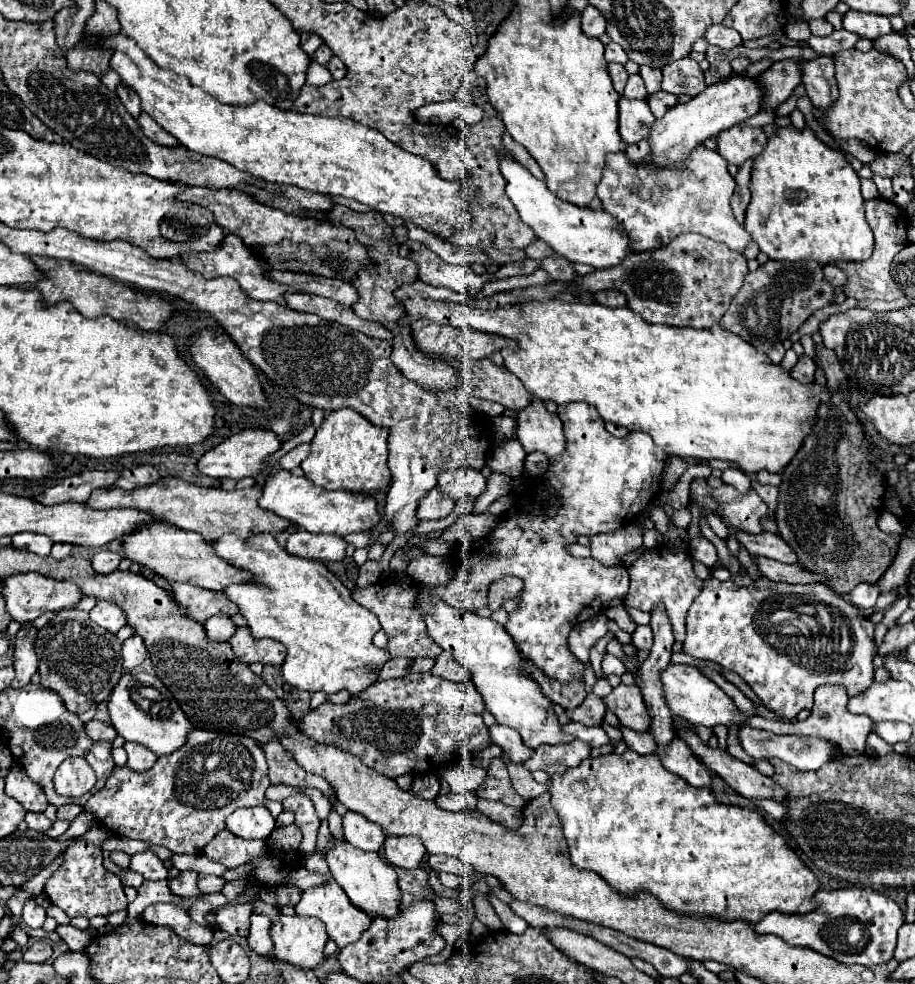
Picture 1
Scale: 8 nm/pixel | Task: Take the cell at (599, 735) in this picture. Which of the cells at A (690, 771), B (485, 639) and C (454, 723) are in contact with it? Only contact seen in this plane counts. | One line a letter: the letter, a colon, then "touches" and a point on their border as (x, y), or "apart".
A: apart
B: touches (566, 732)
C: apart

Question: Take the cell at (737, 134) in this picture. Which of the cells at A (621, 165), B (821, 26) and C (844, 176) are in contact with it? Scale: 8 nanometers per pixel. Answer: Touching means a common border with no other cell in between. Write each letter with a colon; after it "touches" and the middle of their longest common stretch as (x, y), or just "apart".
A: touches (722, 155)
B: apart
C: touches (762, 149)

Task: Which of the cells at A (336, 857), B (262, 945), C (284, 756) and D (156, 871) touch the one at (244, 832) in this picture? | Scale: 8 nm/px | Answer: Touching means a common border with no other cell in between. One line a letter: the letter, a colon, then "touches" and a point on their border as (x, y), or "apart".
A: apart
B: apart
C: apart
D: apart

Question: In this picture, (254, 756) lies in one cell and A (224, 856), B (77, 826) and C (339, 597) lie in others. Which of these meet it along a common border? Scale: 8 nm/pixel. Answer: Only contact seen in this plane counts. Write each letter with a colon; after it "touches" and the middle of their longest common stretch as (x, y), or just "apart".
A: touches (212, 839)
B: touches (90, 812)
C: apart

